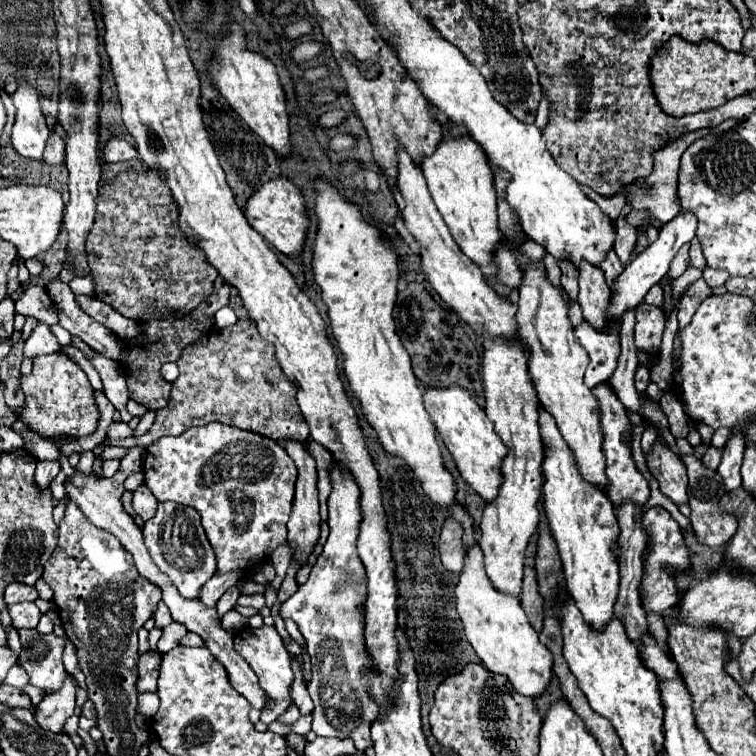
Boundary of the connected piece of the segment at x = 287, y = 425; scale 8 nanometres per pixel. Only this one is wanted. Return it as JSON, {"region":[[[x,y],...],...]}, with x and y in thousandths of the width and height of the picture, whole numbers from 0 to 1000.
{"region":[[[320,419],[299,435],[280,435],[270,440],[259,454],[243,459],[233,483],[238,488],[238,499],[228,507],[228,525],[220,541],[206,544],[201,567],[185,581],[143,581],[140,591],[193,591],[193,586],[206,583],[209,578],[238,575],[251,565],[267,565],[280,557],[315,567],[333,567],[336,573],[362,583],[376,583],[378,578],[405,583],[410,578],[407,562],[402,560],[392,533],[392,509],[368,485],[362,456],[344,448],[336,422]]]}

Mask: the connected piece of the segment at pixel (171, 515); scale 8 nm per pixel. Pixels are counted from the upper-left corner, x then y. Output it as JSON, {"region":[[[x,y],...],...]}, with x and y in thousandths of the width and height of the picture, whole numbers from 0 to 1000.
{"region":[[[228,663],[209,665],[204,687],[190,692],[188,705],[204,745],[212,750],[212,755],[217,755],[228,766],[238,787],[246,792],[262,792],[267,774],[286,758],[286,737],[267,700],[265,681],[249,668]]]}

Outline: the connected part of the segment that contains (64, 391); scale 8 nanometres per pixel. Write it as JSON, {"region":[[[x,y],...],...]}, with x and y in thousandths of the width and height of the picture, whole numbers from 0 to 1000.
{"region":[[[66,467],[48,470],[40,496],[26,496],[26,512],[32,517],[32,541],[24,554],[42,570],[69,581],[69,578],[114,578],[130,567],[132,544],[124,530],[124,515],[114,493],[87,470]]]}

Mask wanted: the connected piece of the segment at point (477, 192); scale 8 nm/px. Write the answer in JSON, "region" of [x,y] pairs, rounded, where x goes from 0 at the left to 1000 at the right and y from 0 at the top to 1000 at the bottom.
{"region":[[[587,171],[587,184],[574,200],[574,205],[558,213],[558,229],[566,239],[569,258],[606,327],[614,332],[616,340],[624,343],[624,348],[638,356],[643,374],[656,385],[656,390],[675,398],[677,382],[667,380],[656,369],[659,356],[653,348],[653,332],[661,324],[664,311],[656,287],[656,253],[651,247],[651,226],[643,216],[643,205],[635,192],[630,192],[630,187],[619,181],[595,184],[593,173]]]}

